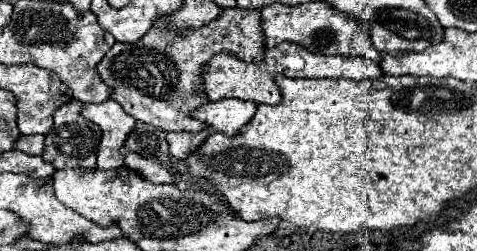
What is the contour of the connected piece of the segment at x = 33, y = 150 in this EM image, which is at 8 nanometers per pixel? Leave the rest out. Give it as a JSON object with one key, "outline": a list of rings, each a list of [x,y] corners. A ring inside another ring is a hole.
{"outline":[[[31,134],[31,136],[21,136],[17,142],[17,150],[27,152],[27,154],[41,154],[45,144],[43,144],[45,136],[43,134]]]}

